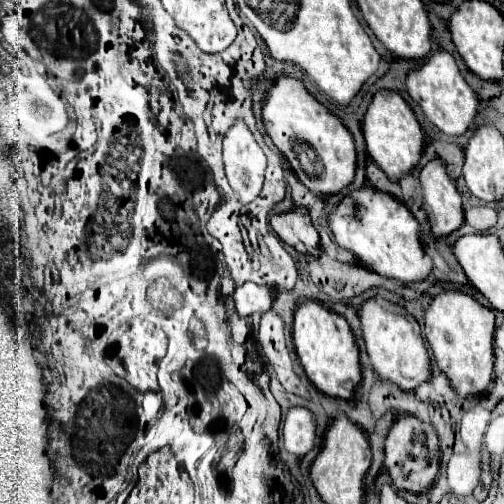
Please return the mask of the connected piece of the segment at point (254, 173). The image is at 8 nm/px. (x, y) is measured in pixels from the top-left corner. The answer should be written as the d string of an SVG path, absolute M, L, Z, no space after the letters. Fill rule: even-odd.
M237 121L223 139L225 173L239 203L249 205L261 193L265 155L245 123Z

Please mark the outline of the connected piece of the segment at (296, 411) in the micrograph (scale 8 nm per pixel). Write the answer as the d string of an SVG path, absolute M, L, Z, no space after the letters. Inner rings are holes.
M291 407L283 423L285 449L297 457L303 457L313 449L315 441L315 415L305 407Z

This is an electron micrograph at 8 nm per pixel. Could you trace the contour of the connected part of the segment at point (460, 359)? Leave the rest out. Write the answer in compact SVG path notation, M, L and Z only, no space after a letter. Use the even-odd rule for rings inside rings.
M445 289L443 293L429 299L425 307L425 339L433 349L437 367L447 375L451 387L461 395L481 395L489 389L489 377L493 371L493 333L495 315L491 309L483 307L471 295L455 289Z

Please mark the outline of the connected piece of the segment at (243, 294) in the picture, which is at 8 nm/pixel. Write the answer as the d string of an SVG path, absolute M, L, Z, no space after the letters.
M245 283L235 289L233 301L241 317L251 317L253 313L265 313L271 309L273 291L271 287L257 287L255 283Z

